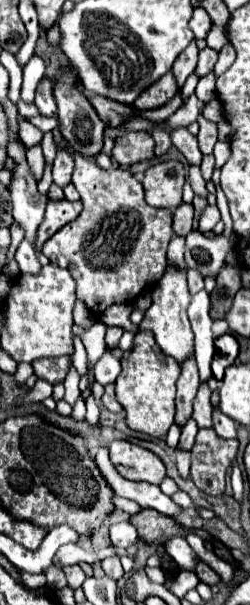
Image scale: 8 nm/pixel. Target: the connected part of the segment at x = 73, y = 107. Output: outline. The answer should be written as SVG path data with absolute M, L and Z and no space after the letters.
M64 67L64 69L66 69L66 83L62 83L62 79L58 79L56 87L54 87L54 97L58 103L60 131L72 151L80 153L82 157L96 157L102 151L102 133L104 133L106 125L98 119L98 115L94 115L94 107L90 107L90 103L86 103L86 97L80 91L80 83L78 83L78 77L74 75L74 71L70 71L70 67Z

